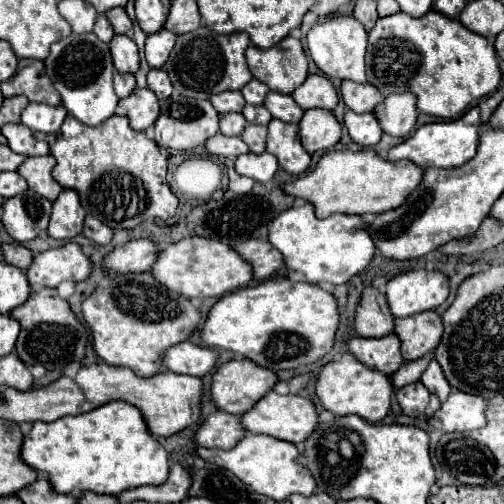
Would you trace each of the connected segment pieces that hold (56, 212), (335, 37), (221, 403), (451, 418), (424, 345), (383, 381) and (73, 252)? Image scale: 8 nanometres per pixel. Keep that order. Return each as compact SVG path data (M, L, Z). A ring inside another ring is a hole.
M62 190L52 204L48 234L56 240L72 240L82 232L84 216L86 212L80 206L78 194L74 190Z
M334 16L322 24L310 28L306 42L312 60L328 78L352 80L352 82L366 82L364 74L364 54L366 54L366 40L368 34L354 16Z
M236 358L236 360L230 360L226 364L222 364L218 368L218 372L212 376L212 402L224 410L224 412L230 412L230 414L236 414L236 416L242 416L246 414L260 398L264 398L270 390L274 390L274 386L280 382L278 374L270 368L262 368L262 366L256 366L252 360L248 358Z
M454 390L448 396L448 400L440 406L440 410L432 416L442 422L446 432L474 430L474 428L484 428L488 424L486 406L488 402L482 396Z
M436 310L398 318L394 334L402 340L404 358L416 360L428 352L434 352L436 344L442 338L442 318L436 314Z
M346 352L338 362L326 364L316 378L316 394L322 402L322 406L326 410L334 412L336 416L358 414L360 418L364 418L368 422L380 422L390 410L394 384L380 370L372 370L372 368L364 366L360 360L354 360L354 358L356 356Z
M68 242L60 248L52 248L34 256L26 276L32 286L56 288L62 280L82 282L92 274L92 260L82 252L76 242Z

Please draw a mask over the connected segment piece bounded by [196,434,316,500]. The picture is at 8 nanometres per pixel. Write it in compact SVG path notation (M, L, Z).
M246 434L232 450L218 450L218 448L198 448L196 450L204 460L230 470L248 486L256 488L268 498L286 500L290 494L298 492L302 496L312 496L316 490L316 480L308 468L304 468L298 458L302 452L292 442L284 442L266 434Z

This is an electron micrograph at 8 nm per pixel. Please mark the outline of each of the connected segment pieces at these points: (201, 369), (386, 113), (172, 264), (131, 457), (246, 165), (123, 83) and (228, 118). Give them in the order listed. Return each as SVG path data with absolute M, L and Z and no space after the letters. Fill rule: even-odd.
M180 342L168 348L164 356L164 366L176 374L206 376L218 362L218 352L212 348L196 346L192 342Z
M412 92L390 94L382 104L374 108L374 116L386 134L408 136L418 118L416 96L412 96Z
M190 236L184 238L172 246L168 246L166 250L160 252L152 274L156 276L156 280L160 284L164 284L166 288L172 288L174 292L180 292L182 296L188 298L222 298L238 288L244 288L248 284L252 284L254 276L252 276L252 264L246 262L236 250L232 250L228 244L218 242L218 240L210 240L204 236Z
M114 400L100 408L94 408L86 414L78 416L64 416L56 422L34 422L32 430L24 436L22 444L22 458L26 464L36 468L38 472L48 472L50 482L56 488L56 492L62 494L80 494L86 490L98 492L98 494L120 494L128 488L138 488L146 484L164 484L170 474L168 454L158 444L158 440L150 434L144 416L140 414L134 404Z
M248 152L248 154L242 154L236 158L234 166L236 166L236 172L240 176L246 176L246 178L252 178L256 182L268 182L272 180L272 176L276 174L278 170L278 162L272 154L264 152L260 154L260 158L254 158L256 154Z
M114 72L114 90L116 90L118 98L126 98L134 88L136 88L136 80L132 74Z
M236 112L220 114L220 132L224 136L240 136L246 126L248 126L248 122L244 120L242 114L236 114Z

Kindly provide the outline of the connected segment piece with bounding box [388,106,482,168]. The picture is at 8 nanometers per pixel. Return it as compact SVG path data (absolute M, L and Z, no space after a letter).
M474 106L470 108L462 118L458 120L450 120L450 122L430 122L420 126L410 138L406 138L402 144L394 146L388 152L388 160L412 160L414 164L428 168L428 166L436 166L436 168L456 168L464 162L468 162L478 148L478 138L480 138L480 108Z

